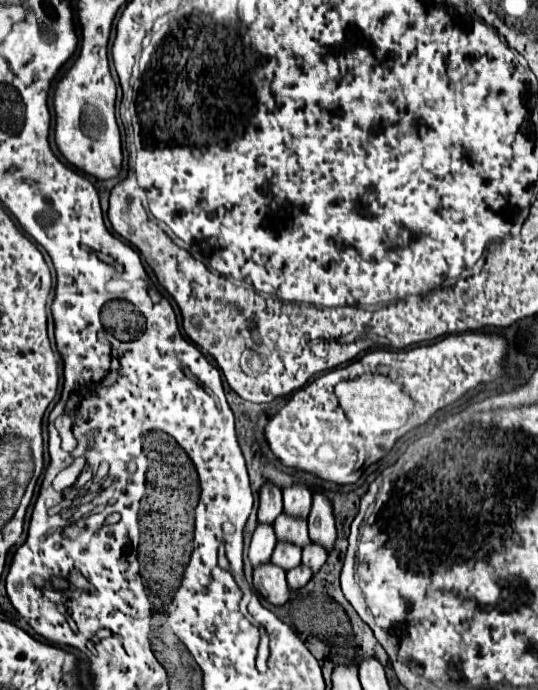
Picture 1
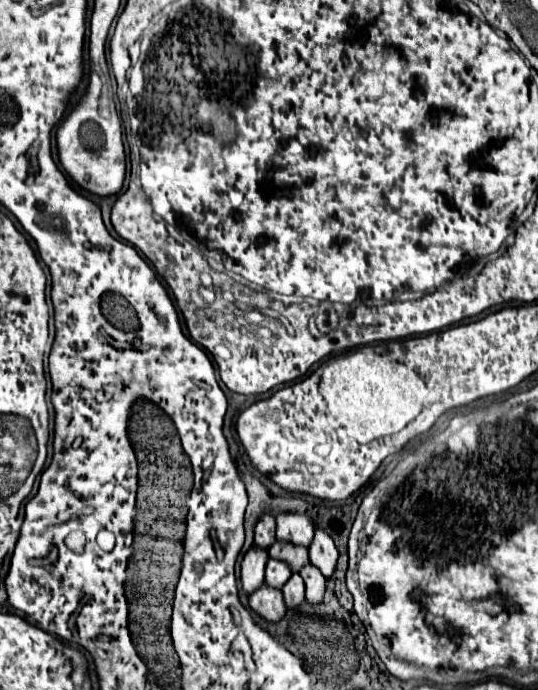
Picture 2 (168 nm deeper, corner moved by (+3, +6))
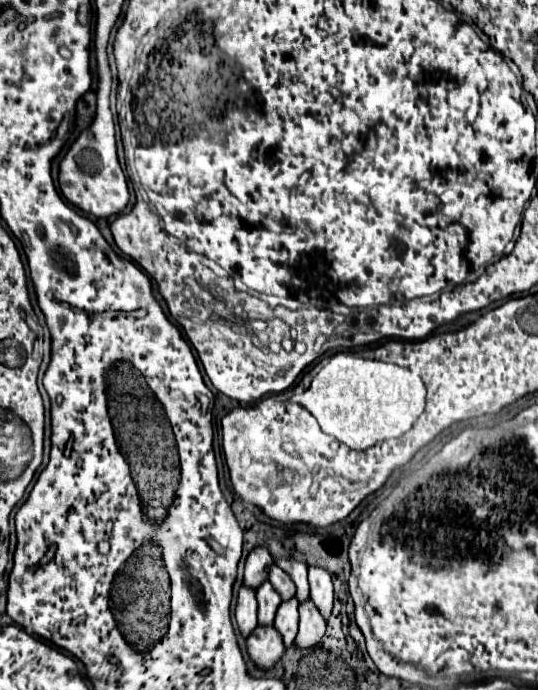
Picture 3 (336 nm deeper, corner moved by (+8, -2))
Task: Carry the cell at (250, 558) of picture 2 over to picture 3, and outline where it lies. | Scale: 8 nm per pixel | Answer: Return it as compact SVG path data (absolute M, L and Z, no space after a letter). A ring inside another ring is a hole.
M242 586L240 588L240 594L238 594L238 606L236 606L236 622L238 622L238 628L240 628L240 634L244 638L250 636L250 630L254 630L254 626L258 624L256 622L256 592Z

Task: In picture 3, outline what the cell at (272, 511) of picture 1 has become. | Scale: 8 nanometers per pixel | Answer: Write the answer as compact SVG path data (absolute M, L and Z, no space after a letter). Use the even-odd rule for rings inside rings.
M254 548L246 560L246 570L244 570L244 586L250 586L252 590L258 590L262 582L268 580L270 566L274 564L270 552L266 548Z

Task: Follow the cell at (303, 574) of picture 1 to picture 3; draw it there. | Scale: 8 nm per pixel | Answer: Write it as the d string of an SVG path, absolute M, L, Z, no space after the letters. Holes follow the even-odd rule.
M296 598L280 604L280 608L276 612L274 628L278 630L278 634L282 634L282 642L286 648L294 644L294 638L298 632L298 602L296 602Z

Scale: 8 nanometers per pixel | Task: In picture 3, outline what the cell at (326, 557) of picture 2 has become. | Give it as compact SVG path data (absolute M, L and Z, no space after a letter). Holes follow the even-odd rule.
M308 568L308 580L310 580L310 598L314 606L320 610L324 620L328 622L332 614L332 602L334 602L334 592L332 592L332 578L324 568Z

